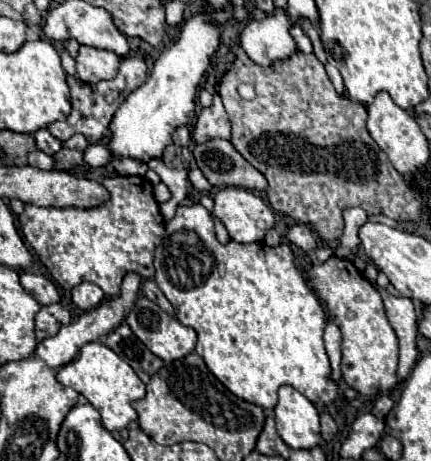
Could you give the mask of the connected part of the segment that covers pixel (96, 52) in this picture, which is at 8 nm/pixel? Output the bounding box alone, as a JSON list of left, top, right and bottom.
[75,45,121,83]

